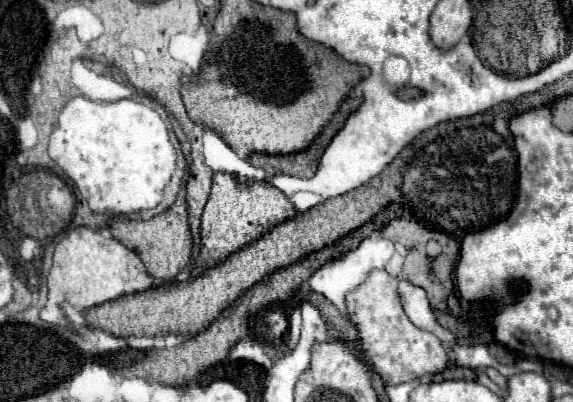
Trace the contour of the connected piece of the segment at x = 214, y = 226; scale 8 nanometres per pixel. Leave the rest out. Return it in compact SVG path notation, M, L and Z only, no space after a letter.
M217 173L213 177L211 195L201 215L201 253L195 259L195 265L221 263L221 259L227 259L231 253L267 233L273 225L283 223L293 215L295 207L291 205L291 201L265 181L241 185L231 175Z

